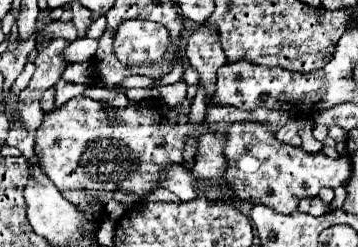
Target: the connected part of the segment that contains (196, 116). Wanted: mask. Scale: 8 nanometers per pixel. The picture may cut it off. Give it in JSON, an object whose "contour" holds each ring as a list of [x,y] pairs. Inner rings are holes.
{"contour":[[[199,85],[197,94],[193,99],[193,104],[191,105],[189,124],[193,124],[193,126],[199,126],[199,124],[202,123],[206,110],[206,104],[205,104],[206,96],[207,91],[202,85]]]}

